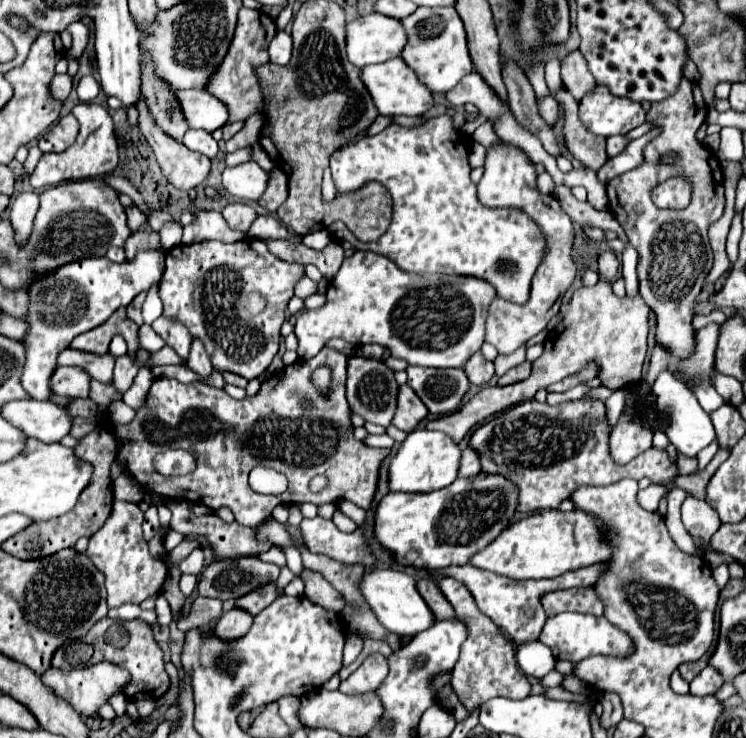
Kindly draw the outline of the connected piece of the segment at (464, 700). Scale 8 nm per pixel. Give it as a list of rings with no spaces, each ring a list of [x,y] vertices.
[[[440,578],[438,588],[446,596],[446,600],[452,604],[456,616],[462,618],[462,622],[466,622],[466,630],[468,630],[468,638],[466,638],[466,642],[462,642],[460,658],[458,658],[458,662],[452,670],[452,678],[450,678],[452,690],[458,696],[460,704],[466,710],[472,710],[496,696],[514,698],[514,700],[526,698],[530,694],[530,682],[516,666],[512,642],[504,636],[502,630],[498,630],[494,626],[494,622],[490,622],[490,618],[486,618],[476,608],[474,598],[470,596],[470,592],[464,584],[460,584],[454,578]]]

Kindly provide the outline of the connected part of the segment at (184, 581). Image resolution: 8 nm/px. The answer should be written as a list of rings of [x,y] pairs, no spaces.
[[[183,574],[179,581],[179,588],[184,594],[192,594],[198,584],[198,578],[195,575]]]

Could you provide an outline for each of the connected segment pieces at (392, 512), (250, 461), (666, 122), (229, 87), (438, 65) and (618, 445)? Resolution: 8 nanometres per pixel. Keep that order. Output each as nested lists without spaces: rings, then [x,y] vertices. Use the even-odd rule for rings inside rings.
[[[484,474],[472,478],[456,478],[446,490],[434,490],[430,494],[386,494],[374,512],[374,536],[382,548],[386,548],[396,564],[414,568],[444,568],[454,564],[466,564],[478,550],[488,546],[506,526],[512,524],[518,504],[516,486],[500,474]]]
[[[324,348],[318,356],[310,360],[298,360],[286,366],[282,372],[266,378],[254,396],[246,396],[242,400],[230,398],[224,390],[212,388],[202,382],[182,384],[174,378],[154,378],[146,402],[136,412],[134,420],[128,424],[116,424],[110,416],[102,418],[102,426],[110,428],[114,438],[118,438],[118,454],[116,460],[122,470],[134,478],[146,492],[164,496],[164,498],[182,498],[188,502],[202,502],[204,506],[218,510],[222,506],[230,508],[234,520],[242,526],[256,526],[264,518],[270,516],[274,506],[278,504],[296,504],[296,502],[312,502],[316,506],[338,500],[352,500],[360,508],[370,508],[380,462],[388,456],[386,448],[368,448],[364,442],[356,440],[350,424],[350,406],[346,402],[346,362],[348,358],[342,352]],[[318,366],[330,366],[334,382],[330,382],[330,394],[318,394],[318,388],[310,382],[310,372]],[[302,398],[312,400],[312,410],[302,408]],[[168,448],[184,448],[198,456],[198,468],[184,478],[164,478],[152,468],[152,458]],[[254,466],[268,466],[282,472],[288,478],[288,490],[278,496],[258,494],[248,486],[248,474]],[[314,476],[326,476],[328,486],[322,492],[310,492],[310,480]]]
[[[684,76],[678,84],[678,90],[670,98],[652,102],[650,110],[646,112],[646,122],[652,122],[654,128],[662,128],[662,132],[646,144],[642,152],[644,162],[606,184],[610,200],[608,210],[614,214],[630,244],[638,252],[636,272],[640,282],[640,296],[656,314],[656,344],[666,348],[678,360],[688,358],[696,346],[696,330],[692,328],[694,306],[698,304],[700,290],[714,260],[708,242],[708,226],[724,214],[724,194],[718,194],[722,190],[718,158],[696,140],[696,130],[706,120],[706,114],[708,106],[698,84]],[[664,156],[674,156],[674,162],[680,162],[684,174],[694,186],[692,202],[684,210],[662,210],[656,208],[650,200],[652,186],[678,174],[674,164],[664,164],[660,160]]]
[[[240,8],[238,12],[238,24],[234,38],[230,42],[230,50],[226,52],[226,58],[222,60],[222,66],[214,70],[214,78],[210,78],[210,86],[206,86],[206,92],[218,98],[224,106],[228,106],[228,124],[246,120],[248,116],[256,114],[262,108],[262,90],[258,84],[256,68],[268,62],[268,44],[276,34],[276,24],[270,16],[266,16],[262,10],[250,10]]]
[[[418,8],[414,14],[402,18],[406,28],[406,46],[402,48],[402,60],[418,74],[418,80],[432,92],[452,90],[466,74],[472,72],[472,60],[466,48],[464,24],[454,8]],[[420,28],[438,28],[436,38],[420,38]]]
[[[630,410],[624,412],[610,434],[610,454],[616,464],[624,466],[630,460],[634,460],[638,454],[646,452],[652,446],[654,432],[650,428],[644,428],[642,424],[636,424],[630,420]]]

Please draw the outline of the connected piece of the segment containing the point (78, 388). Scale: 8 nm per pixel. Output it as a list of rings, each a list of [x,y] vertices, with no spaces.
[[[76,366],[56,368],[50,376],[50,388],[58,396],[66,398],[88,398],[90,394],[90,376]]]

